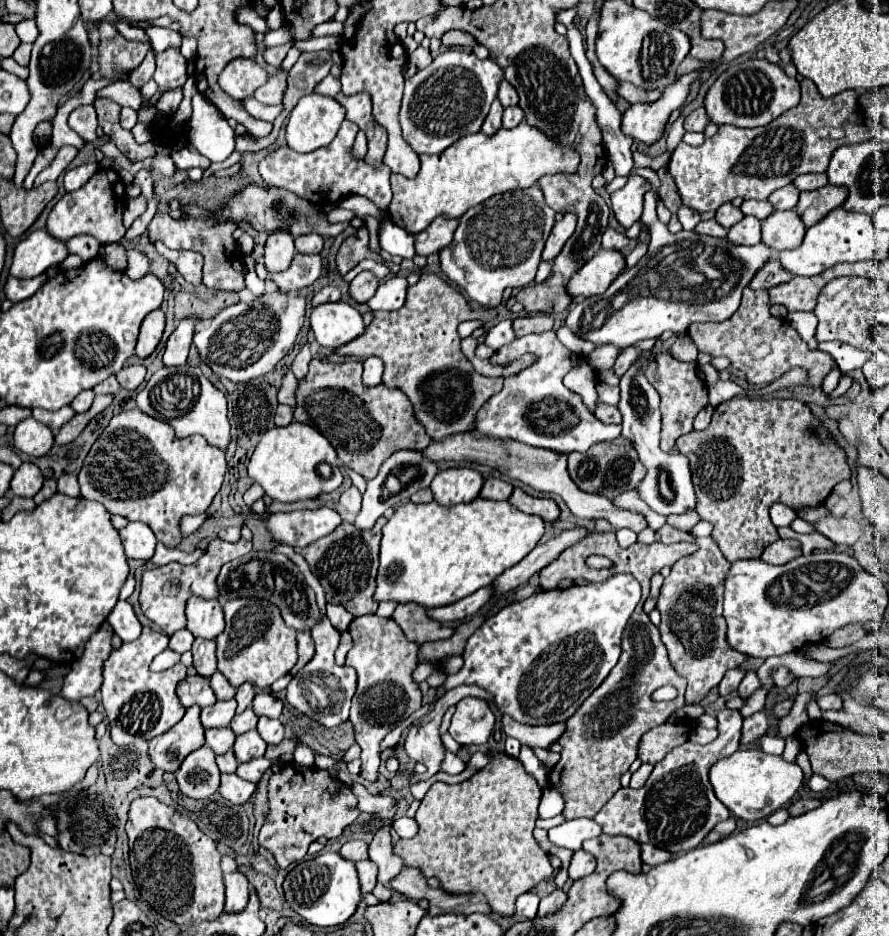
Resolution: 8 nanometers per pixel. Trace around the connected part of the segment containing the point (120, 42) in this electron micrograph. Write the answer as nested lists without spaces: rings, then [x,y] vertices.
[[[103,20],[99,24],[99,76],[105,80],[125,80],[145,58],[149,46],[125,40],[113,24]]]

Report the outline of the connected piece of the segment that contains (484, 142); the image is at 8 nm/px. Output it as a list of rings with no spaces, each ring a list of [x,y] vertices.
[[[521,122],[511,130],[501,128],[493,136],[477,132],[473,136],[463,136],[441,154],[421,154],[421,170],[411,180],[391,174],[393,200],[387,212],[391,222],[399,224],[409,234],[417,234],[435,218],[459,218],[469,208],[499,192],[529,188],[545,174],[575,172],[579,164],[577,158],[577,152],[559,146],[537,128],[531,128],[527,122]]]

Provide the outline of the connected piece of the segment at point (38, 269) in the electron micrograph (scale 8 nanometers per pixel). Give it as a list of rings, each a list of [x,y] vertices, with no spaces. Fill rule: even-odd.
[[[35,230],[15,246],[9,274],[15,278],[39,276],[51,264],[63,262],[67,254],[69,252],[63,242],[55,240],[45,230]]]

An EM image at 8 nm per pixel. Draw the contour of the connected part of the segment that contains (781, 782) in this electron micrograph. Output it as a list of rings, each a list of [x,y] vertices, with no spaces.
[[[749,748],[737,750],[729,758],[715,762],[709,770],[709,782],[715,796],[729,808],[731,814],[747,822],[757,822],[789,804],[803,782],[803,772],[797,764],[789,764],[781,756],[771,756],[759,748]]]

